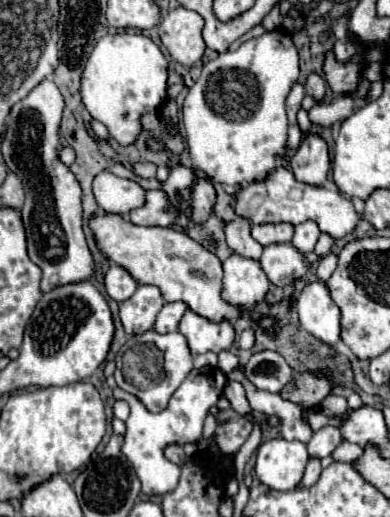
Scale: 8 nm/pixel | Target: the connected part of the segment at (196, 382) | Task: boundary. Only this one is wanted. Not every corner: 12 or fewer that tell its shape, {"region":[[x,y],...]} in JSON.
{"region":[[219,368],[191,370],[163,412],[131,408],[121,452],[147,496],[171,492],[169,444],[197,442],[223,394]]}

